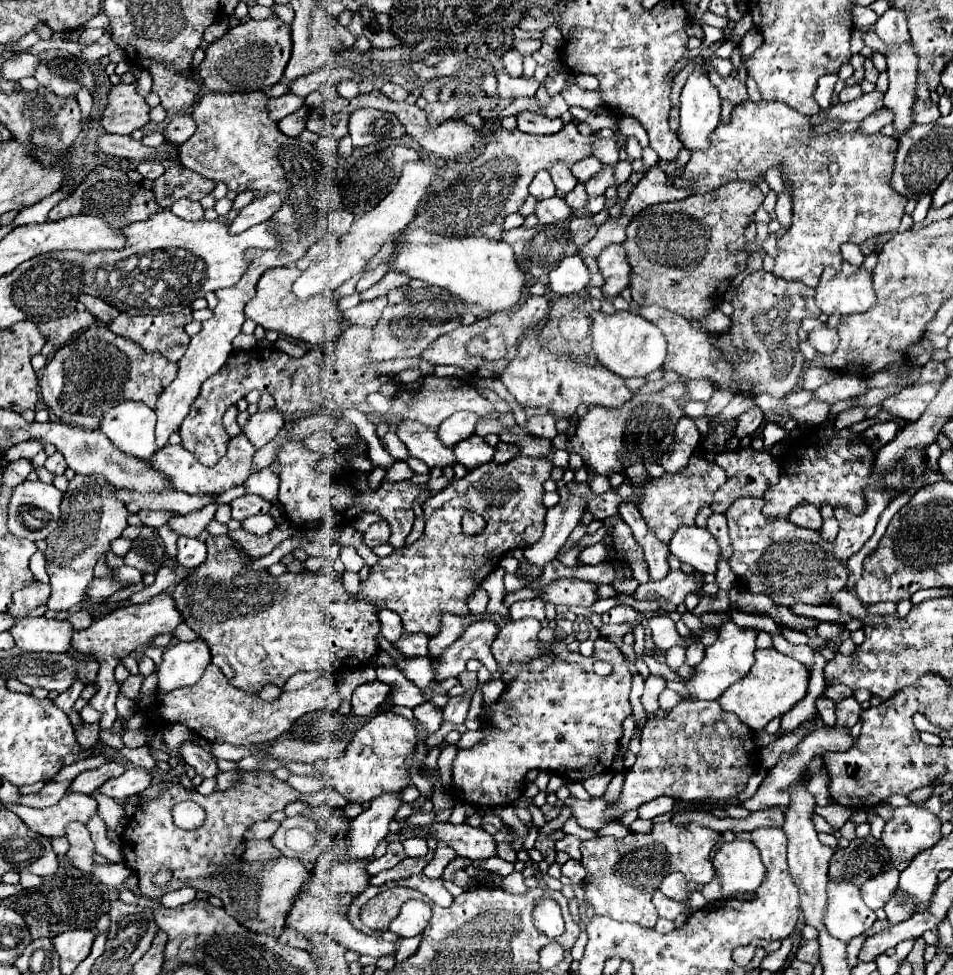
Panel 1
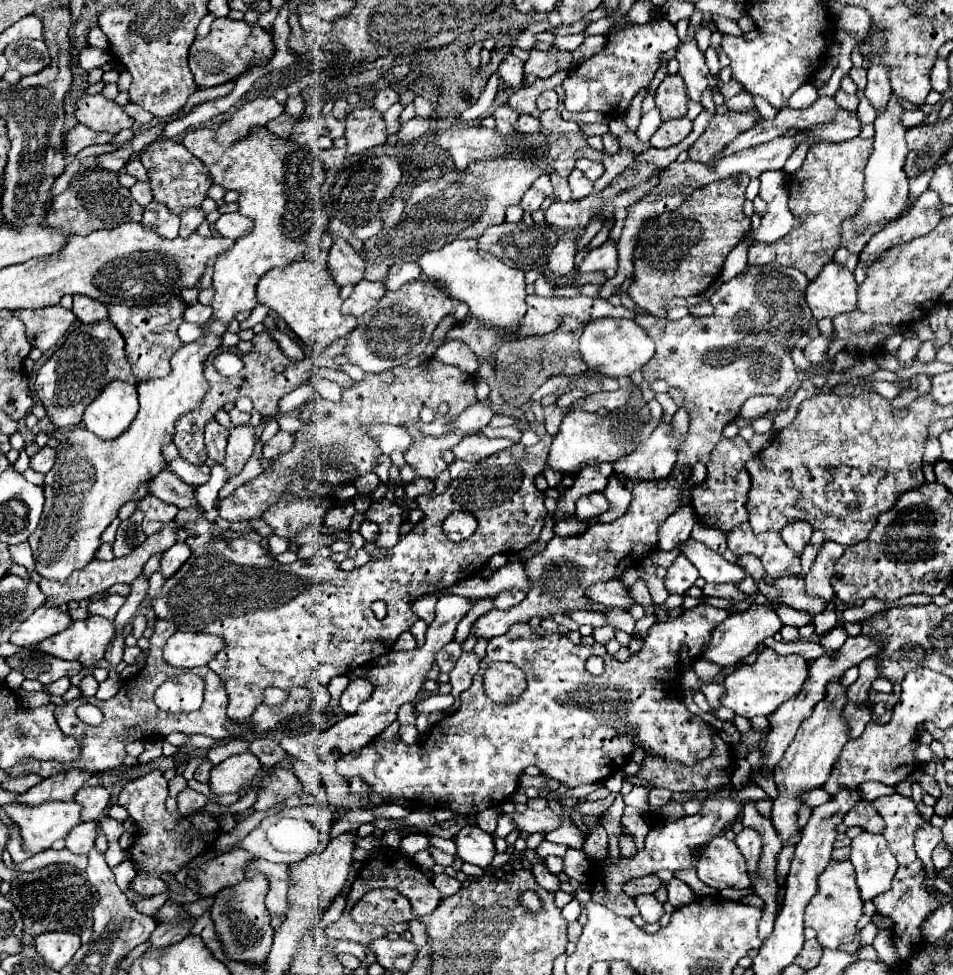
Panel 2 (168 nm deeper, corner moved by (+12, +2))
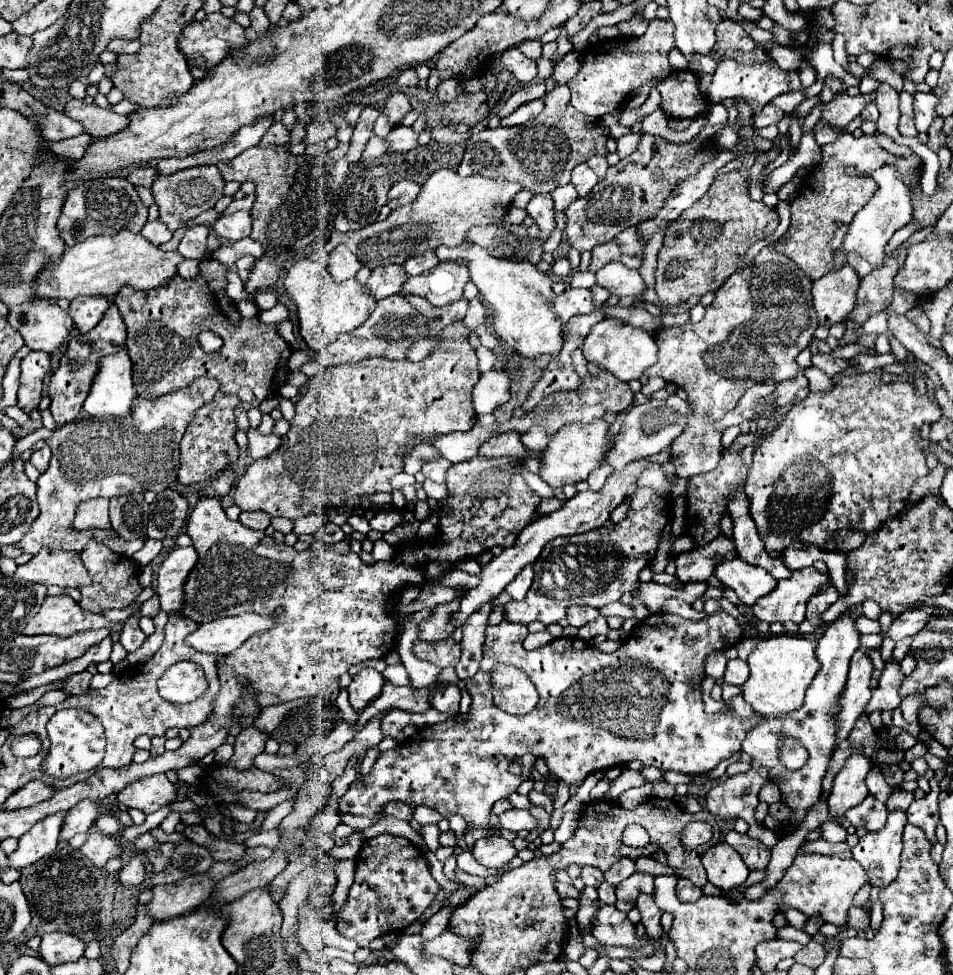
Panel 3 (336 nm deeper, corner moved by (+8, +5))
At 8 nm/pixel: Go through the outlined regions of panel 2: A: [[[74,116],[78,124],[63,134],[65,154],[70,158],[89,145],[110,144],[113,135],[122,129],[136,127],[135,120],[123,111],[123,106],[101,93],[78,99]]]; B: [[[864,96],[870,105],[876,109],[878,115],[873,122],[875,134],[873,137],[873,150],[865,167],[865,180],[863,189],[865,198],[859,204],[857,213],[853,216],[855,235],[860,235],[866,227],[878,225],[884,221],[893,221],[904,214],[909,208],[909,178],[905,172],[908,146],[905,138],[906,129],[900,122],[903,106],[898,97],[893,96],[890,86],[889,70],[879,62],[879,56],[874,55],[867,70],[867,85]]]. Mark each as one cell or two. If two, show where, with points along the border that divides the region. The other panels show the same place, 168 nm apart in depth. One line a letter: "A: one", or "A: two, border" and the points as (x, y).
A: two, border (78, 123), (86, 124), (94, 130), (108, 132), (112, 136)
B: two, border (893, 96), (888, 101), (885, 111), (878, 116)

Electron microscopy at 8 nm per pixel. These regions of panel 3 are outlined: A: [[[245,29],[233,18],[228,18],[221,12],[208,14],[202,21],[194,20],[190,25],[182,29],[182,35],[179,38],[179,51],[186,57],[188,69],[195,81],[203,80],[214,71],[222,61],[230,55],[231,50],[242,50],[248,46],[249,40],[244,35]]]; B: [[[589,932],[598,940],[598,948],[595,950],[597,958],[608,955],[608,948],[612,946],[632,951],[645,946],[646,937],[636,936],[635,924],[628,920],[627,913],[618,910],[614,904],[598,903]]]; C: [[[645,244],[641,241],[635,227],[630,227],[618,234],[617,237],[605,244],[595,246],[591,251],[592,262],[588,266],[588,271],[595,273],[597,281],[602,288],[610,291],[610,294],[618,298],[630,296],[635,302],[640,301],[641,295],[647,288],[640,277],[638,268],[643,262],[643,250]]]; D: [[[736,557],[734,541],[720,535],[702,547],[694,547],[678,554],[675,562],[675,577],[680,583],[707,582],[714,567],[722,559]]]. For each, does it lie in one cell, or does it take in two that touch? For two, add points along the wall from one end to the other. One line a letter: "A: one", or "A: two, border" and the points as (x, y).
A: one
B: one
C: two, border (637, 269), (626, 266), (618, 261), (609, 261), (594, 272)
D: one

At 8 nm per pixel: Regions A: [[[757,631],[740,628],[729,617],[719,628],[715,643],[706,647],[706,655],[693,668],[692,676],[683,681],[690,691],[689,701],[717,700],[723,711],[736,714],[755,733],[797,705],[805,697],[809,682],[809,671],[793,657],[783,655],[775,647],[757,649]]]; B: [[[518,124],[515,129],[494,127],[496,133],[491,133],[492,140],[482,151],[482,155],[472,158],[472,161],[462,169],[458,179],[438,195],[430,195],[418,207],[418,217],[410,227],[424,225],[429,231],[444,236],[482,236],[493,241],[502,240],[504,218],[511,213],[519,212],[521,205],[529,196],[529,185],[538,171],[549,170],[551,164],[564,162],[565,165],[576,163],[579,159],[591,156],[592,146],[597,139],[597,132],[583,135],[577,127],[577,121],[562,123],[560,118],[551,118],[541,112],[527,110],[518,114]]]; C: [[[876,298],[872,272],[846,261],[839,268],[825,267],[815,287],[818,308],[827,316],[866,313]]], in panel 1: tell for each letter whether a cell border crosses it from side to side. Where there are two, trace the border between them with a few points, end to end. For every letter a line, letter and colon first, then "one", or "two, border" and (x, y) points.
A: two, border (756, 648), (752, 654), (753, 663), (745, 675), (730, 685), (716, 699)
B: two, border (564, 126), (550, 134), (524, 132), (517, 128)
C: one

